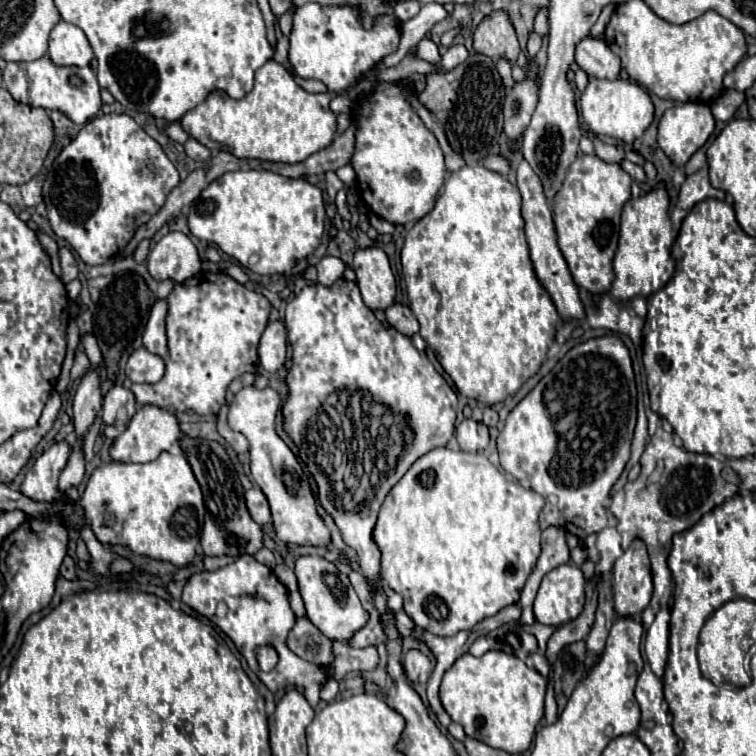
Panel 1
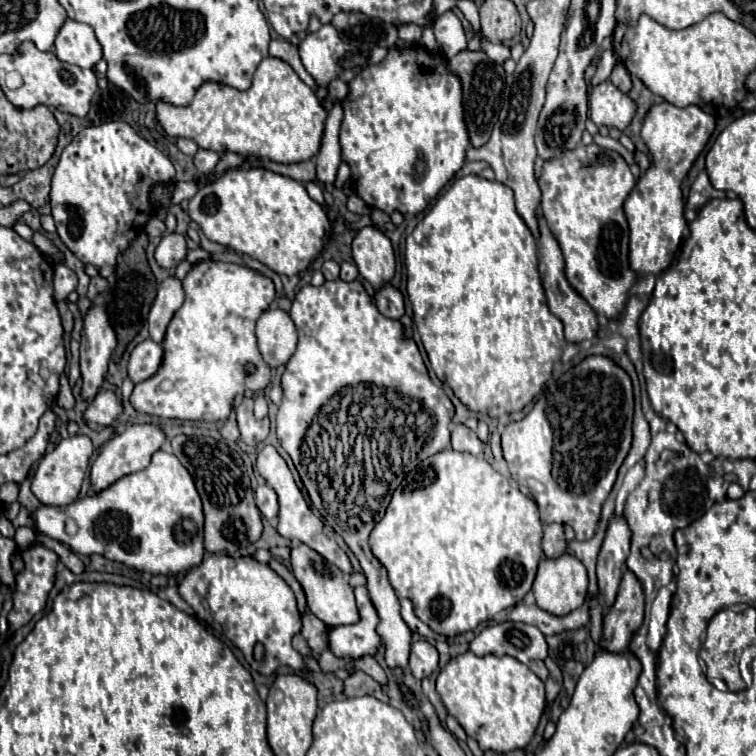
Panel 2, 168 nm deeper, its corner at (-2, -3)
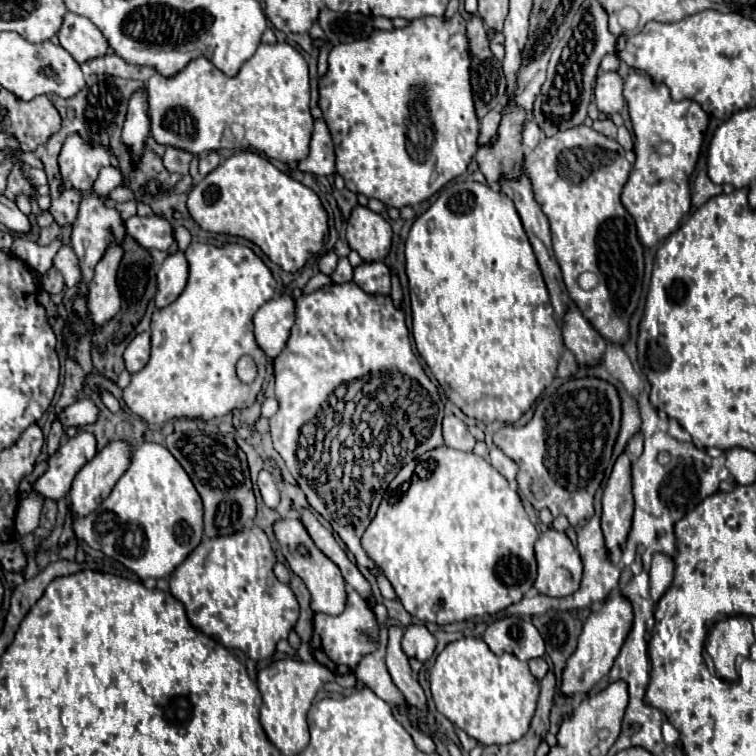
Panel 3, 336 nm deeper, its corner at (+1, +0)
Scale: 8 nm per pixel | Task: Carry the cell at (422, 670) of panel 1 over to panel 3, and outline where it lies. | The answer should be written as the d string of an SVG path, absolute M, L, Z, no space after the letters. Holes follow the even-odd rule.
M411 625L403 635L403 651L409 659L415 657L425 663L435 653L435 637L425 627Z

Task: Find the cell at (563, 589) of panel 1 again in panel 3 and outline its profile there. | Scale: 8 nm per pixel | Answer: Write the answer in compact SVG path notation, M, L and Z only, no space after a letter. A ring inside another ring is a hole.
M545 531L535 543L535 589L549 597L567 597L581 585L583 565L577 549L565 533Z

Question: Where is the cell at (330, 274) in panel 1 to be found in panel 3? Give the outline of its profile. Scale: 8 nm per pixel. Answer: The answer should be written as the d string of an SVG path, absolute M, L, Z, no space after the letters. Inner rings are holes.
M331 251L331 253L325 253L321 259L319 259L319 269L321 269L321 273L325 273L325 275L331 275L333 271L335 271L335 267L337 267L337 261L339 261L339 257Z

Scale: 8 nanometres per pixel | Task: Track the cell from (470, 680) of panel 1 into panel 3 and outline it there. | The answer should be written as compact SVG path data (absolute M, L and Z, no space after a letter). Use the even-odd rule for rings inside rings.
M465 637L449 643L439 655L431 669L431 693L437 705L437 711L443 713L451 723L463 729L469 737L477 739L481 745L507 745L519 741L535 713L539 697L539 681L531 675L525 661L519 661L515 655L495 655L481 639Z

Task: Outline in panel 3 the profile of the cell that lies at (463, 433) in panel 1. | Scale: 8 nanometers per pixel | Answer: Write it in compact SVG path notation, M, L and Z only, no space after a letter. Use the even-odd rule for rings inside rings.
M455 415L443 419L443 439L447 447L459 449L459 451L473 451L475 447L475 437L467 431L467 425Z

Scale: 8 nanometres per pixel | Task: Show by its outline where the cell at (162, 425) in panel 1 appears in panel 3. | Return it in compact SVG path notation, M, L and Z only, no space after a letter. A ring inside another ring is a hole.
M127 441L107 443L75 477L71 487L71 511L87 515L107 497L119 477L129 469L131 445Z

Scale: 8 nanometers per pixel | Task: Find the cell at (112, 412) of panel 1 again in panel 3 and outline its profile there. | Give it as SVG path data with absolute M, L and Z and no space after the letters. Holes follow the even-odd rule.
M83 397L83 399L77 399L73 405L69 405L61 415L59 419L63 421L63 425L67 427L83 427L83 425L91 425L99 419L99 409L95 405L93 399L89 397Z

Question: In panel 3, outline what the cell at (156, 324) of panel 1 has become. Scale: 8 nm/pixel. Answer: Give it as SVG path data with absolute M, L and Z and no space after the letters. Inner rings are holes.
M183 253L169 255L159 273L157 273L157 295L155 295L155 309L167 307L181 295L181 291L187 285L187 259Z

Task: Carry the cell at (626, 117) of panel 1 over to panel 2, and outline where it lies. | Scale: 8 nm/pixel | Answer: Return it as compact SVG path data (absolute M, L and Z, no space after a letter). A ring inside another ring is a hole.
M610 80L600 82L600 84L596 84L596 86L592 88L592 92L590 92L590 118L594 120L596 126L606 124L608 128L624 130L624 128L630 124L634 112L636 112L636 104L628 98L628 94L620 92Z

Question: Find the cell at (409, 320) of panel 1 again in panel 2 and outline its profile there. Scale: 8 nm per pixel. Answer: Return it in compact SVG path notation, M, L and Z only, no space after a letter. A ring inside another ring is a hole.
M384 284L382 288L376 290L376 308L388 316L388 318L400 318L404 314L404 298L400 290L396 290L392 284Z

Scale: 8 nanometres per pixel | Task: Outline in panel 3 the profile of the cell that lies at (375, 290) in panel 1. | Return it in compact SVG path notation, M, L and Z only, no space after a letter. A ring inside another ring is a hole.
M357 205L347 223L347 243L365 263L383 261L391 249L391 225L379 213Z

